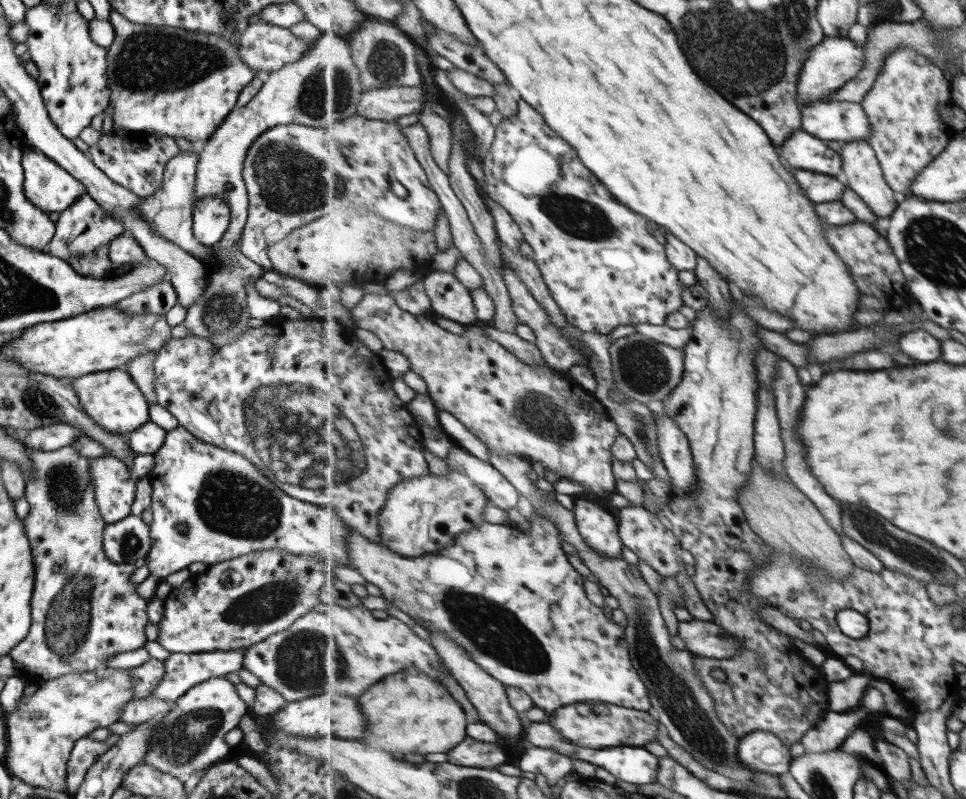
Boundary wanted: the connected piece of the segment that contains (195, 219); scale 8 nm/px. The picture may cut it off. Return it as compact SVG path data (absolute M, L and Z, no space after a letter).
M204 196L193 204L191 232L201 245L214 247L227 231L229 221L230 210L221 197Z

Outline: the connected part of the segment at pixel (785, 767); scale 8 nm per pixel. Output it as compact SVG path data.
M755 731L740 740L738 757L757 772L783 774L790 772L791 752L776 734Z

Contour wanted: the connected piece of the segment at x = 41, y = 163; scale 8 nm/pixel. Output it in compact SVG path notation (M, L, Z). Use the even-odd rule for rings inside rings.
M24 145L24 147L25 150L21 155L22 189L27 200L33 206L40 208L46 214L48 212L61 212L86 192L83 184L79 184L73 176L69 176L69 174L53 164L43 153L32 149L30 146Z

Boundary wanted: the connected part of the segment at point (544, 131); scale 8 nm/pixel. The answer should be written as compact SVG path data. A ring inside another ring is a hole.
M520 99L517 114L503 118L481 166L486 181L482 191L501 205L520 227L524 241L534 250L533 259L567 322L585 332L608 335L618 326L628 324L665 325L668 316L683 306L686 285L681 282L680 270L667 260L663 246L649 232L649 219L621 204L583 165L577 150L551 129L531 104ZM543 152L547 152L547 166L541 160L545 156Z

